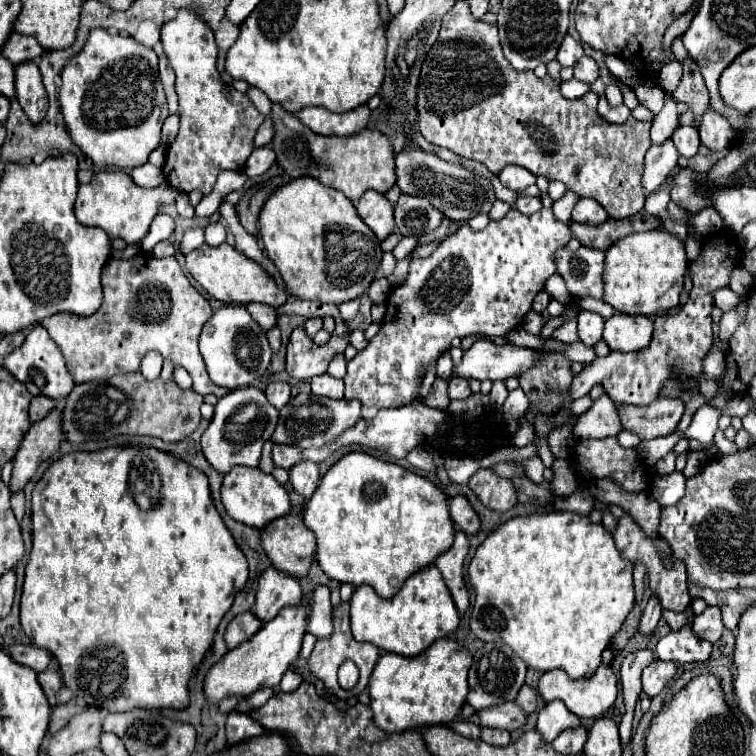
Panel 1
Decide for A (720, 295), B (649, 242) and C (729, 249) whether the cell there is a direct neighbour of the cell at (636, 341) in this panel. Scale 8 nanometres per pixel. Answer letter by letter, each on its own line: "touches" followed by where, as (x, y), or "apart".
A: apart
B: touches (635, 314)
C: touches (639, 349)

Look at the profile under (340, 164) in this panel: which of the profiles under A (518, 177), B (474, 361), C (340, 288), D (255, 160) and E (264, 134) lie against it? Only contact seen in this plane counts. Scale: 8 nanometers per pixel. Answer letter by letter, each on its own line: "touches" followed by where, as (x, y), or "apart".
A: apart
B: apart
C: touches (326, 185)
D: touches (273, 152)
E: touches (274, 126)

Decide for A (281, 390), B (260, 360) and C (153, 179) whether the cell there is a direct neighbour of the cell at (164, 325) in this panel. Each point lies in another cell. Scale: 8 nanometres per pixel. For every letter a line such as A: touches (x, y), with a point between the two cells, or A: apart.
A: apart
B: touches (203, 359)
C: apart

